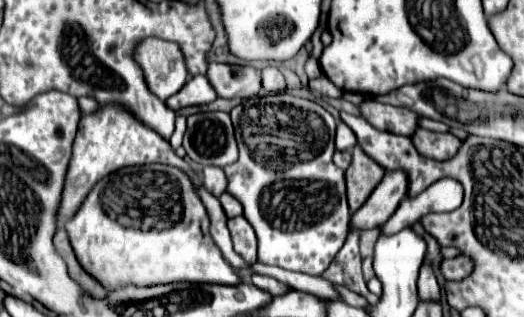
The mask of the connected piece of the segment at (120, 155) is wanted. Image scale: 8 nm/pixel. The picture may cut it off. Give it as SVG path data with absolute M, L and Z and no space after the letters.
M100 105L100 111L92 115L82 115L78 133L74 139L74 153L68 165L66 181L64 181L64 191L60 199L60 211L58 211L58 225L66 223L72 219L72 215L78 211L82 205L86 193L106 175L122 169L122 167L132 167L132 165L150 165L150 163L162 163L170 167L182 169L190 181L194 183L194 189L200 187L200 177L190 169L190 165L180 159L174 149L164 141L156 131L148 129L140 121L136 121L128 111L116 107L116 105Z

